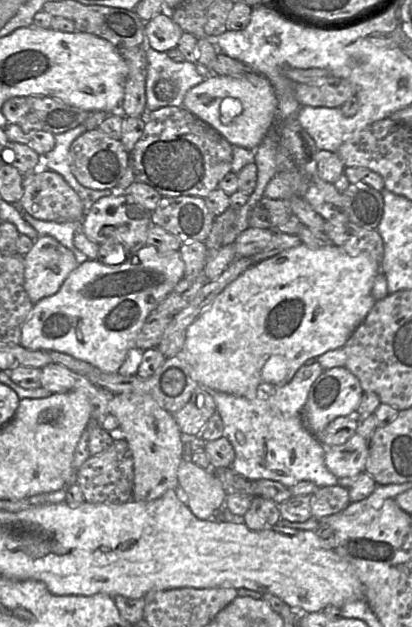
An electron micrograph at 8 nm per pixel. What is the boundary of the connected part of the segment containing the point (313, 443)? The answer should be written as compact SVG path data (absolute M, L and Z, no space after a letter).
M318 361L304 364L296 372L292 380L276 390L260 391L258 388L255 399L231 395L212 390L216 410L224 424L223 436L226 437L235 451L232 469L241 476L251 480L268 479L282 483L287 488L300 481L311 481L317 488L338 485L338 478L325 465L326 447L309 431L304 422L304 407L308 400L311 387L324 369Z

